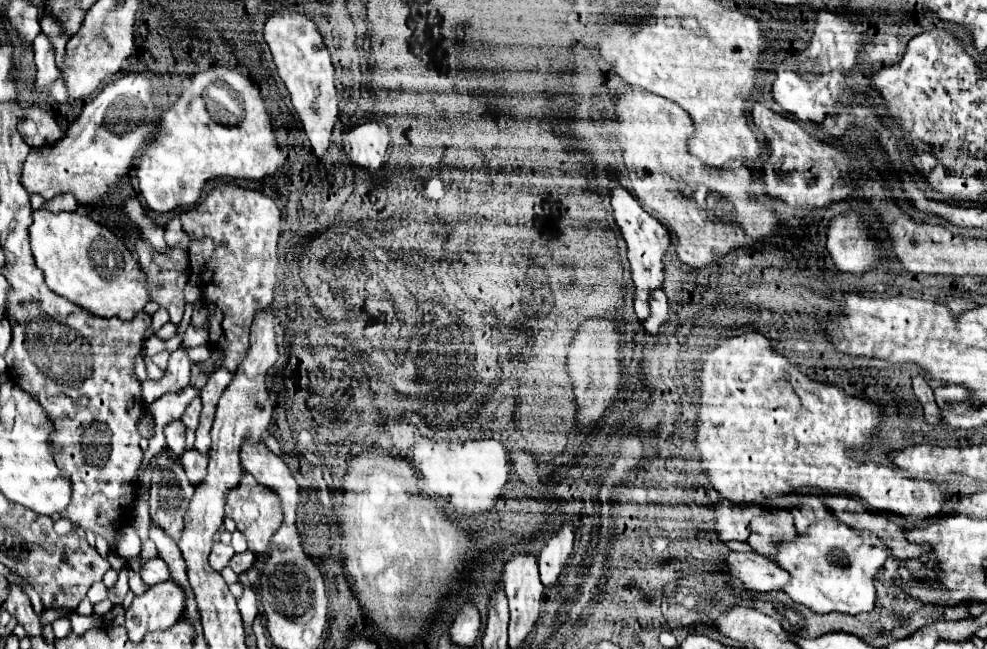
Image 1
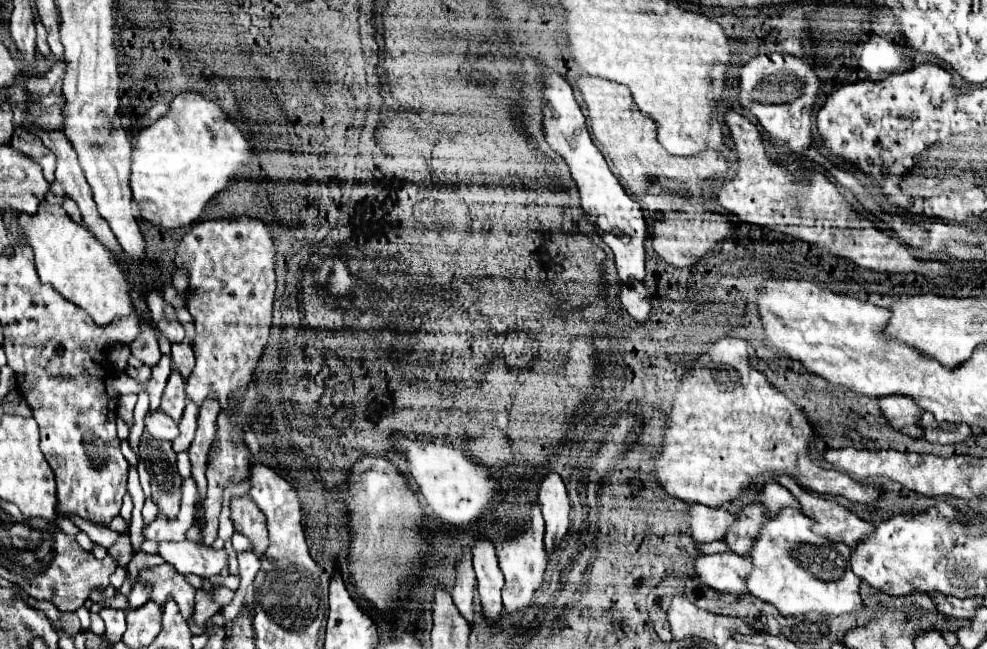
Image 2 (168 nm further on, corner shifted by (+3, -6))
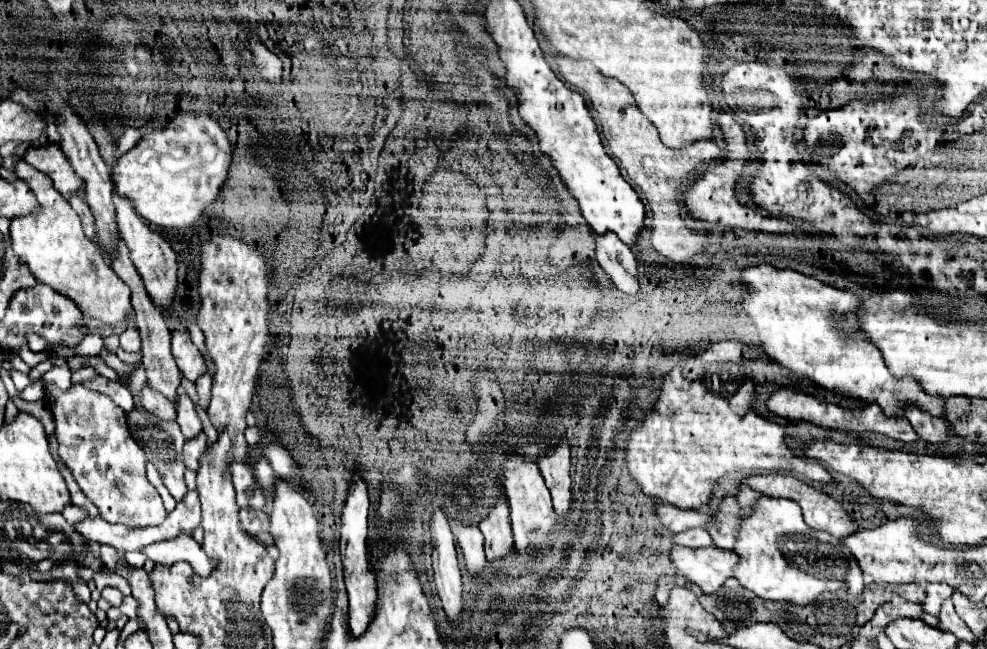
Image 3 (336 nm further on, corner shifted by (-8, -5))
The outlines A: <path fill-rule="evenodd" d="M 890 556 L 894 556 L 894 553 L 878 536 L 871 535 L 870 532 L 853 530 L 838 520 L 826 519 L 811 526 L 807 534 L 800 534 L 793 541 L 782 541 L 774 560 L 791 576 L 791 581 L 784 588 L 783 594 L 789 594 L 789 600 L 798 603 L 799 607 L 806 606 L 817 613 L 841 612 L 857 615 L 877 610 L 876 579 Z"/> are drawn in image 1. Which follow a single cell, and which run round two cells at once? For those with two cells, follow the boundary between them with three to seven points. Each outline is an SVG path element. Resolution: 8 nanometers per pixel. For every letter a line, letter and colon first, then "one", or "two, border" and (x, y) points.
A: one

